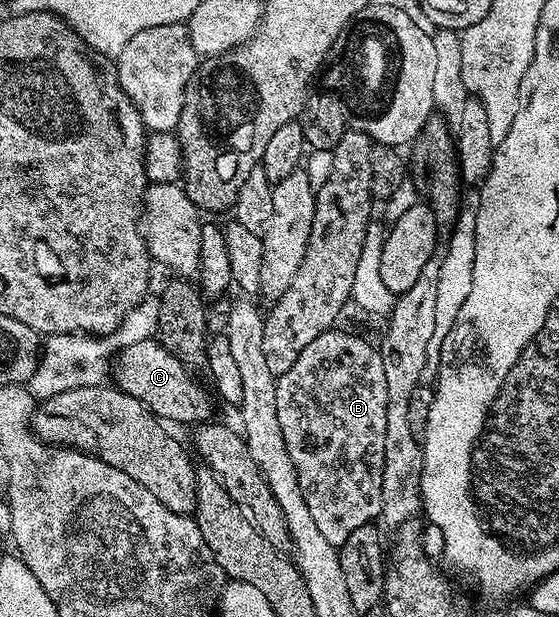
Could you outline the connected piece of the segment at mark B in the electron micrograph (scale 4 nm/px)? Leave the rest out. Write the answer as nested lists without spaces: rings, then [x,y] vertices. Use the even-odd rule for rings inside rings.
[[[332,329],[321,333],[303,352],[297,361],[293,361],[293,369],[289,373],[278,376],[275,380],[277,389],[277,421],[281,424],[281,433],[285,437],[285,449],[289,449],[289,457],[293,457],[293,469],[297,469],[297,481],[301,485],[301,493],[305,497],[305,505],[309,505],[309,513],[317,529],[321,529],[325,541],[338,548],[353,533],[353,529],[366,523],[375,523],[382,513],[381,481],[385,465],[385,409],[389,405],[389,392],[385,390],[385,368],[381,365],[381,353],[378,346],[351,331]]]

